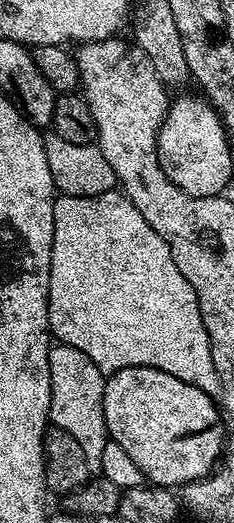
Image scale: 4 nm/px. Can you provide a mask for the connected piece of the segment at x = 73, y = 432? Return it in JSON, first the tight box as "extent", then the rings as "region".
{"extent":[49,344,110,474],"region":[[[55,344],[49,352],[49,380],[50,380],[50,423],[75,438],[85,453],[86,465],[93,474],[99,472],[102,451],[110,440],[105,426],[104,414],[104,386],[106,375],[97,369],[97,364],[90,361],[81,350],[69,347],[68,344]]]}

